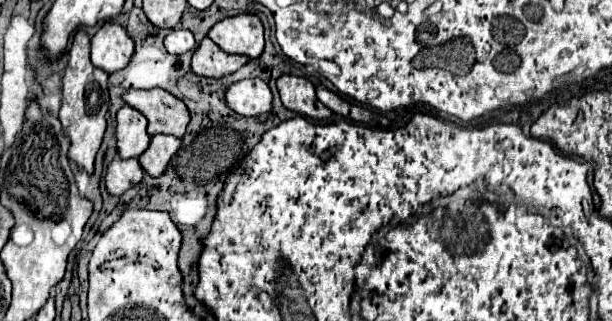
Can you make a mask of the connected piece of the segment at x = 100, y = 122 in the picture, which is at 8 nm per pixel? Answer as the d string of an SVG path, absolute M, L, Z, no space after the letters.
M77 31L69 49L69 61L63 75L63 105L59 111L59 121L71 141L69 161L73 161L81 171L93 175L95 171L95 155L101 147L107 121L105 113L109 109L109 91L107 91L109 75L97 67L93 67L89 57L89 37L85 31Z

